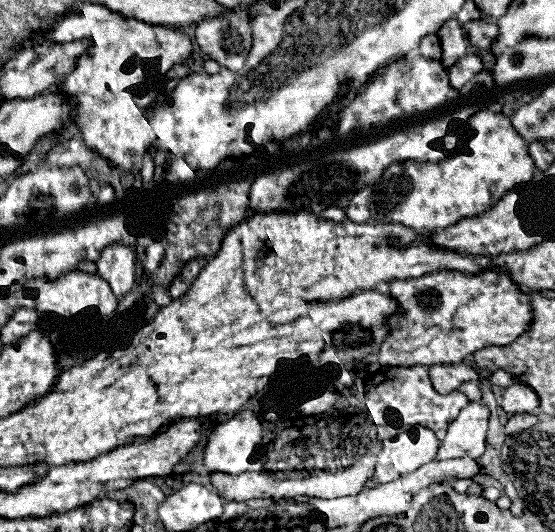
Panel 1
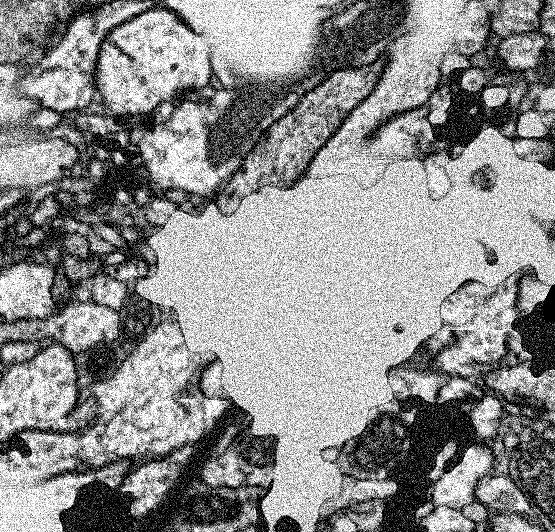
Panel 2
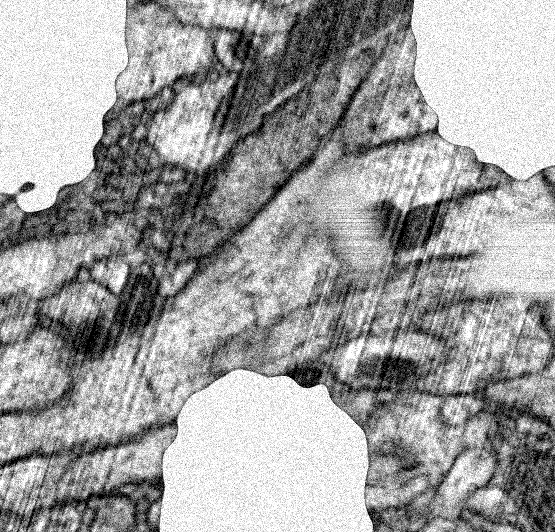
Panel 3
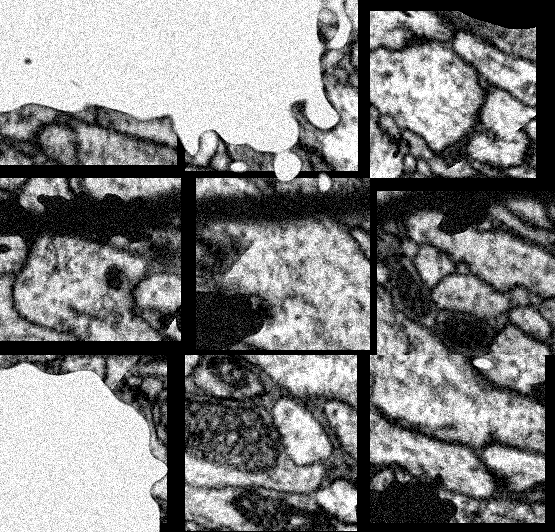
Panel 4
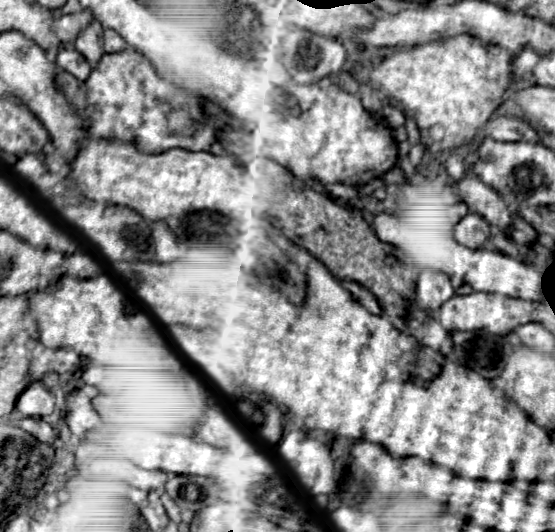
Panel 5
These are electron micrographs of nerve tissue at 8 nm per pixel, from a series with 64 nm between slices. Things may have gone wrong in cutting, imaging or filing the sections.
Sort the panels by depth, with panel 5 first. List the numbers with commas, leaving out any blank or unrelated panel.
5, 1, 4, 3, 2

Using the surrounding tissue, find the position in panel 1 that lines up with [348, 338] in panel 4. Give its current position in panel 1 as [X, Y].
[208, 369]

